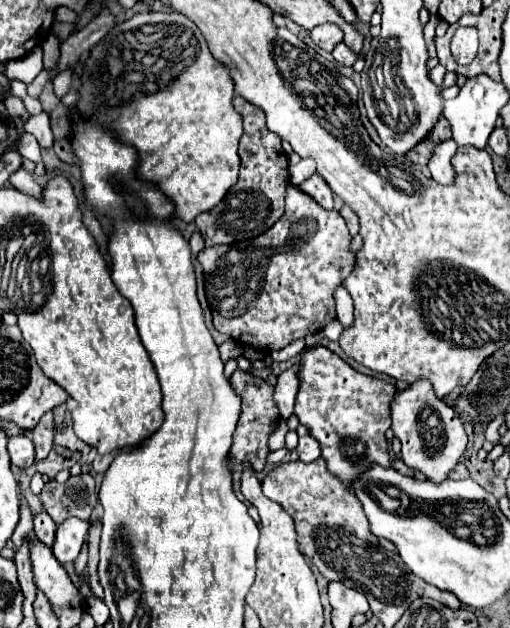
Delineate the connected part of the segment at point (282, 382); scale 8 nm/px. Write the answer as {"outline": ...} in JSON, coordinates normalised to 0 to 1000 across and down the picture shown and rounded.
{"outline":[[[576,578],[569,588],[545,597],[545,610],[537,619],[537,639],[549,651],[553,667],[565,667],[576,658],[580,619],[584,619],[584,581]]]}

